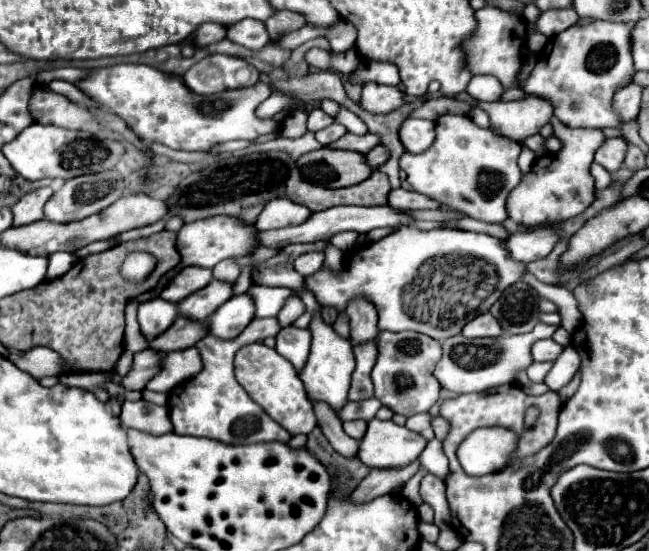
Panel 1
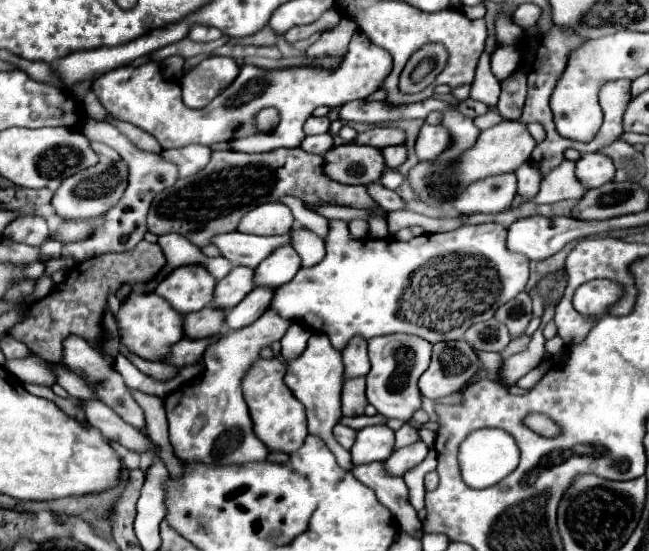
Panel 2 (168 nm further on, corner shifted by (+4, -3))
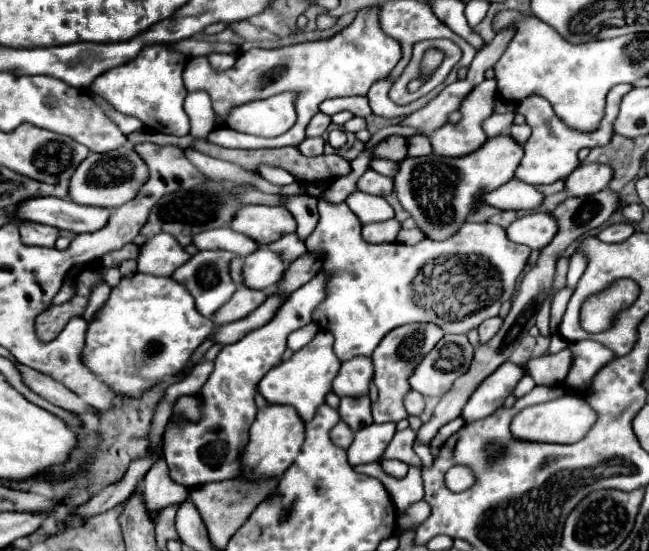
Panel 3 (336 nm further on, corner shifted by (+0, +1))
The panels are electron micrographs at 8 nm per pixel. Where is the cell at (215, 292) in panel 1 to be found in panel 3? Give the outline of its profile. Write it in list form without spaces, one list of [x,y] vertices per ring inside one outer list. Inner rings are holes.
[[[260,247],[256,253],[244,259],[244,281],[242,285],[248,289],[270,289],[282,277],[286,265],[280,255],[270,251],[268,247]]]

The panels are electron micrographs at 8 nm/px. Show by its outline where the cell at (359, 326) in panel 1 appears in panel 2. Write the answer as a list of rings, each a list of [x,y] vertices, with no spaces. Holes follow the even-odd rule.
[[[354,337],[350,345],[342,353],[342,363],[344,363],[344,381],[364,377],[370,369],[368,353],[366,353],[366,341],[362,337]]]

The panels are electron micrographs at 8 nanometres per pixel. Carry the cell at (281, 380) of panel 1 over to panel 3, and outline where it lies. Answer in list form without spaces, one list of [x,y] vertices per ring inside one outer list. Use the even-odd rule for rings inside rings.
[[[264,405],[250,427],[250,441],[244,449],[244,475],[248,477],[270,477],[282,475],[304,443],[304,421],[296,417],[296,409],[288,409],[288,405]]]

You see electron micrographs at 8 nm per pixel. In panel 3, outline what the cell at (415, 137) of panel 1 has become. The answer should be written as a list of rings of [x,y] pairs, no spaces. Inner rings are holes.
[[[494,77],[484,79],[476,89],[472,89],[472,92],[461,103],[460,112],[462,117],[460,121],[456,125],[446,123],[430,135],[432,153],[442,155],[442,157],[460,157],[464,153],[476,151],[486,141],[486,133],[482,131],[482,121],[492,115],[492,107],[494,107],[496,97],[498,95],[496,95],[496,79]]]

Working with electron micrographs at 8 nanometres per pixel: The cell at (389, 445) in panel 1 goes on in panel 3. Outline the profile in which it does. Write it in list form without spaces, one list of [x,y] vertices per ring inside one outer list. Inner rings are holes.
[[[394,423],[386,425],[366,425],[364,429],[354,433],[354,441],[348,447],[348,461],[350,465],[360,465],[360,463],[372,463],[378,461],[388,447],[390,439],[396,433]]]

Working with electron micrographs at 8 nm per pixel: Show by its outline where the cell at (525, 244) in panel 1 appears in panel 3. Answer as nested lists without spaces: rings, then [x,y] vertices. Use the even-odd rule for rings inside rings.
[[[536,211],[516,219],[506,233],[516,243],[528,245],[530,249],[542,249],[556,235],[556,221],[552,221],[550,213]]]

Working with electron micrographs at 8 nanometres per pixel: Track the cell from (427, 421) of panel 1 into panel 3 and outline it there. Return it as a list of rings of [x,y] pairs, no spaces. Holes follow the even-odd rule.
[[[410,427],[404,431],[398,431],[382,457],[384,459],[400,459],[408,465],[420,465],[420,459],[416,457],[416,453],[412,449],[414,441],[416,441],[416,433]]]

